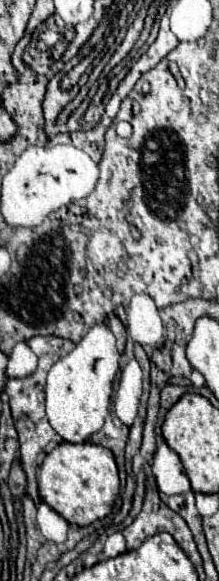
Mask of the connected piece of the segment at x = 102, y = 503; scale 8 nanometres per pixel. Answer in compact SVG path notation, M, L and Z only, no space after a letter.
M62 441L52 449L38 469L40 497L68 523L90 525L106 517L118 495L118 469L110 449L96 443L68 443Z

